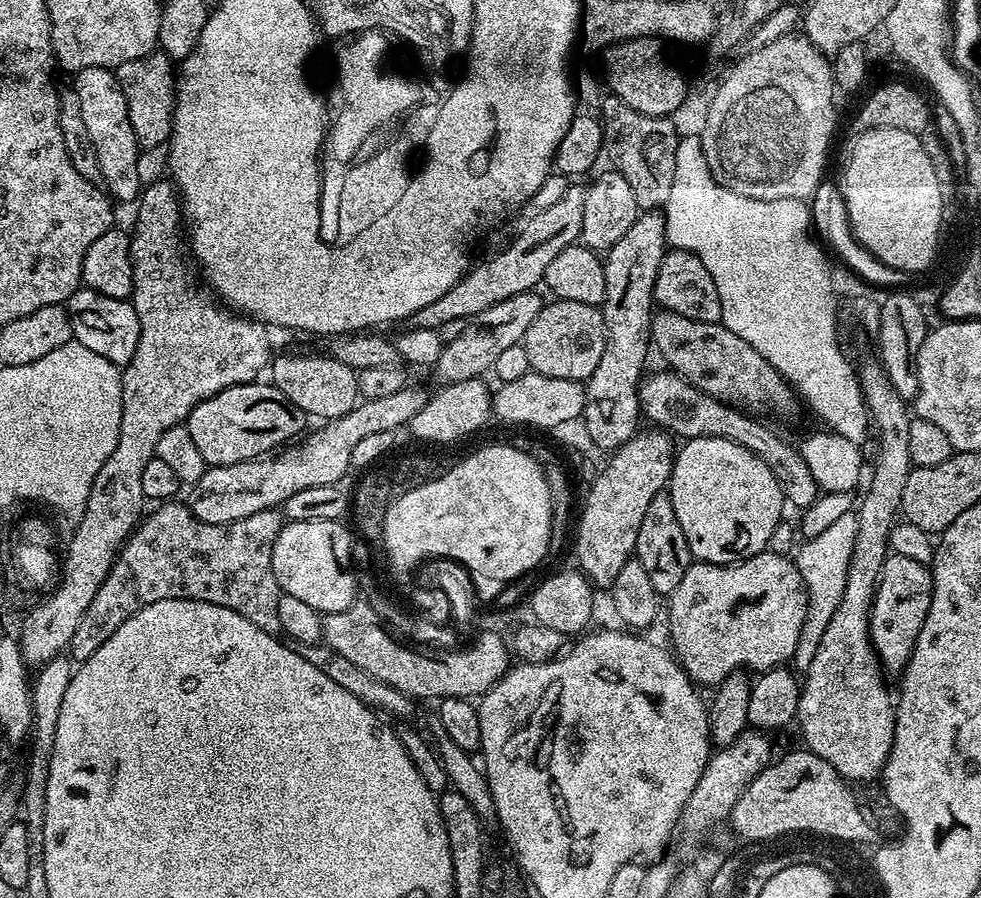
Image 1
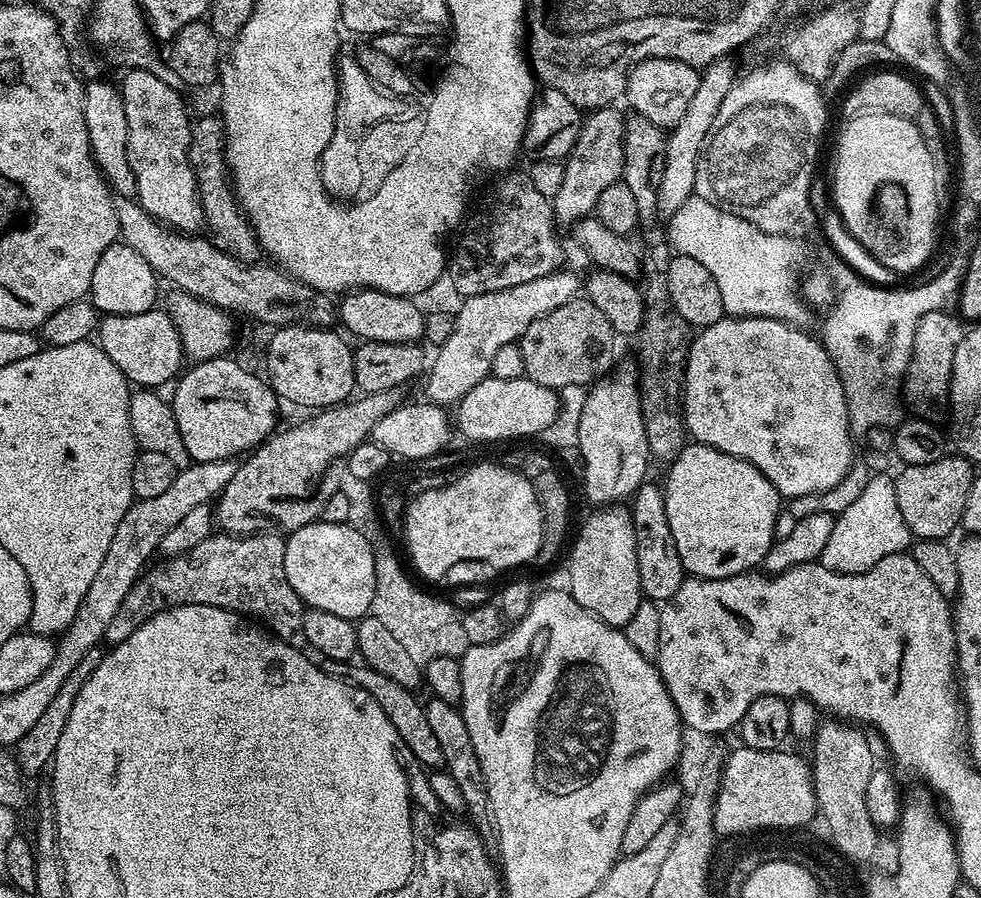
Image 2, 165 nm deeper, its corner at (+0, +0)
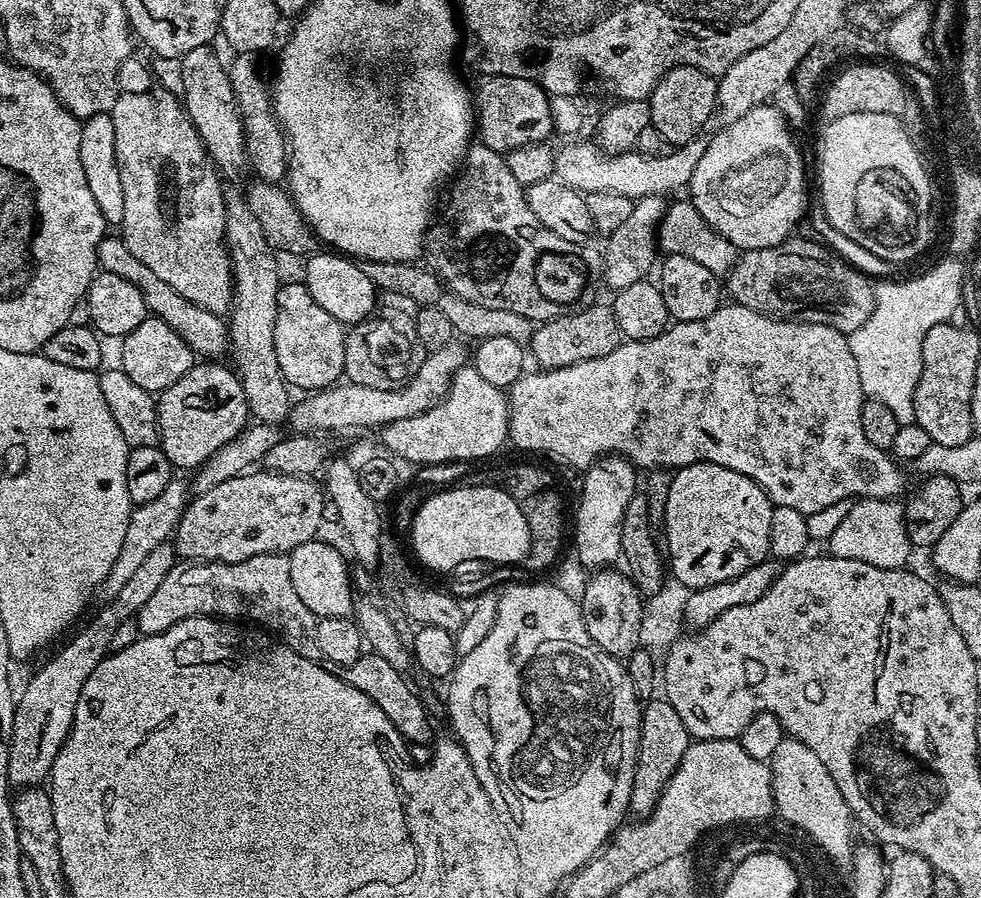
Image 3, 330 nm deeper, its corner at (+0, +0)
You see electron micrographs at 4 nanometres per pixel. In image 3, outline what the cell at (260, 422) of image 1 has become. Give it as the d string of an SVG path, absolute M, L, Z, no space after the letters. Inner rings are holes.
M196 362L174 386L170 386L165 392L159 393L156 413L158 414L158 426L160 427L160 443L158 447L166 454L166 458L172 463L173 469L189 468L195 470L201 464L205 464L210 457L222 450L235 436L244 431L250 420L246 394L240 385L240 377L231 367L224 362Z

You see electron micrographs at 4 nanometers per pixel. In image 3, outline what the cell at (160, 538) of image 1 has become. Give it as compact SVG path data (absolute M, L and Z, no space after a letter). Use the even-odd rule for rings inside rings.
M279 552L258 554L254 558L229 564L221 560L178 562L168 571L166 578L158 585L158 590L147 600L146 606L138 610L134 621L140 636L153 636L195 616L239 618L244 622L257 620L260 624L269 624L273 628L271 631L290 650L302 654L302 658L314 661L321 659L318 618L306 610L302 598L298 598L294 582L290 582L290 562L287 555Z

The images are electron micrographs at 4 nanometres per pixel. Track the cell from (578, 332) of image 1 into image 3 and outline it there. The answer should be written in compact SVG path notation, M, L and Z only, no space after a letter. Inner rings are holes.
M611 307L604 308L584 308L567 312L564 316L559 316L553 320L546 320L535 325L532 341L530 343L530 356L537 360L541 369L545 368L565 368L574 366L574 362L586 362L590 358L602 358L602 354L610 354L622 343L620 327L614 318Z

